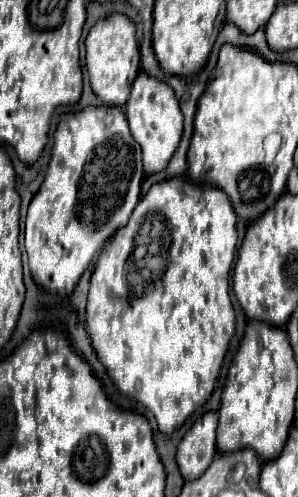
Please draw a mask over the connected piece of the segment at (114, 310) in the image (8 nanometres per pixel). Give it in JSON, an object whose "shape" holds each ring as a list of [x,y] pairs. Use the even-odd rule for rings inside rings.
{"shape":[[[176,176],[172,180],[162,180],[162,182],[154,184],[148,190],[148,194],[140,200],[130,222],[124,228],[120,228],[116,232],[116,236],[118,236],[118,240],[112,238],[102,248],[96,268],[92,272],[92,278],[90,278],[90,292],[88,292],[88,306],[86,306],[86,328],[92,338],[94,352],[98,354],[100,362],[108,370],[116,388],[122,394],[144,404],[154,414],[160,432],[172,434],[196,408],[200,408],[210,398],[216,378],[218,378],[218,372],[220,372],[220,366],[222,366],[222,360],[224,360],[224,354],[228,350],[228,342],[234,334],[234,310],[232,310],[232,302],[230,302],[230,294],[228,294],[228,280],[230,280],[230,268],[234,262],[234,252],[236,252],[236,242],[238,242],[236,214],[232,210],[228,196],[220,188],[208,186],[208,184],[196,184],[196,182],[186,180],[184,176]]]}

